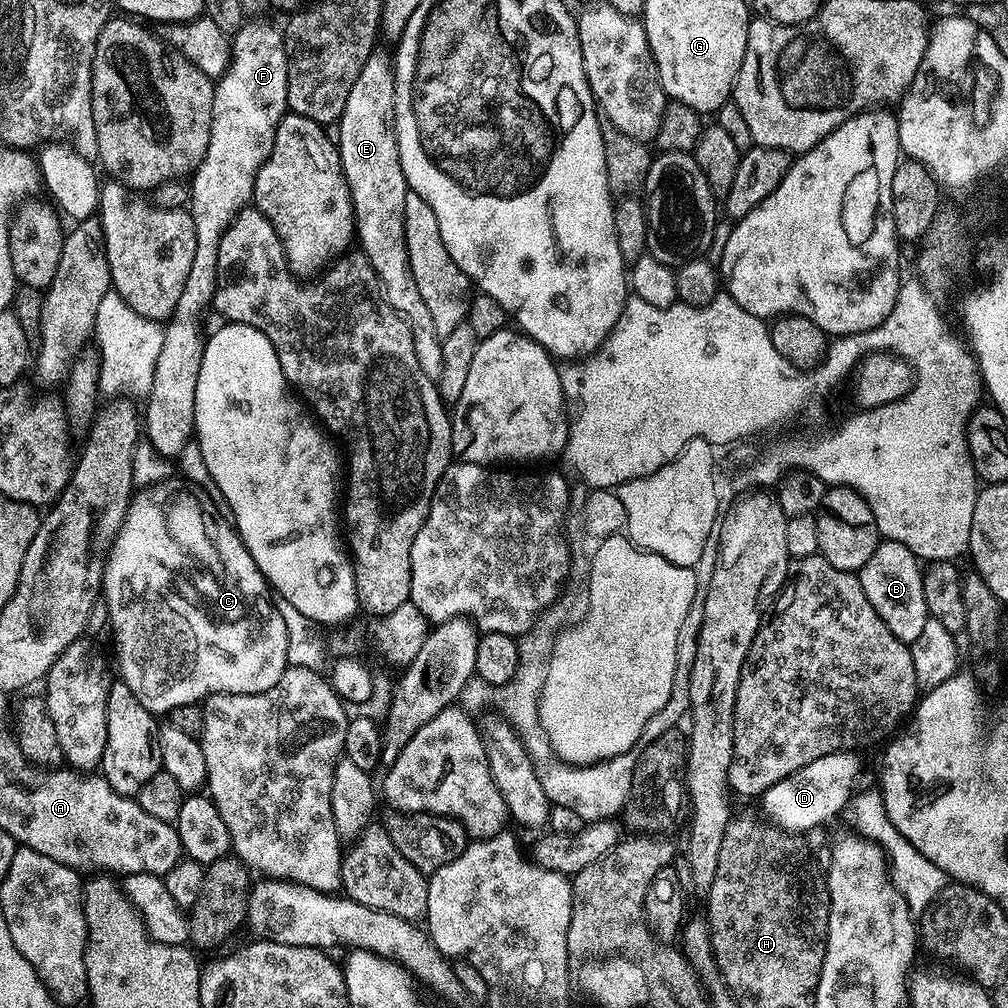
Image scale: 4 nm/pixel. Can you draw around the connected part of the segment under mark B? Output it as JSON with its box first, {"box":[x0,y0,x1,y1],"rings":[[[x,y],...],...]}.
{"box":[858,539,929,645],"rings":[[[881,539],[874,554],[870,554],[870,558],[858,572],[862,590],[866,598],[870,598],[870,606],[878,610],[882,622],[886,622],[886,626],[890,626],[893,634],[906,645],[912,645],[918,638],[929,618],[926,597],[923,594],[925,573],[919,566],[921,567],[918,557],[906,550],[902,542]]]}

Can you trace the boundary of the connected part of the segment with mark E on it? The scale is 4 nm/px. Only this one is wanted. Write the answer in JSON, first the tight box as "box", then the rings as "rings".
{"box":[338,46,412,283],"rings":[[[380,46],[373,47],[372,56],[362,66],[362,74],[358,74],[358,82],[350,90],[350,98],[346,98],[346,106],[342,110],[338,121],[340,128],[340,140],[338,136],[338,147],[340,150],[340,164],[344,167],[344,177],[348,183],[348,189],[352,195],[352,215],[354,224],[364,224],[364,220],[372,220],[372,228],[368,228],[368,236],[372,236],[372,248],[368,248],[363,253],[365,255],[372,252],[369,262],[376,260],[377,274],[384,272],[381,283],[385,280],[408,280],[412,275],[410,266],[404,263],[408,257],[406,250],[406,238],[400,240],[404,235],[404,227],[400,221],[404,219],[406,210],[406,194],[409,186],[406,182],[406,174],[402,174],[402,162],[398,154],[398,142],[396,141],[396,69],[394,67],[393,57]]]}

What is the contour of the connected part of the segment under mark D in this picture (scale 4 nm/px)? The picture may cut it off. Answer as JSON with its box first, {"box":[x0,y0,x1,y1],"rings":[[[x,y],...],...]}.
{"box":[762,751,860,834],"rings":[[[855,751],[826,754],[826,758],[817,758],[815,762],[810,762],[810,766],[802,766],[802,770],[770,786],[770,790],[766,790],[762,797],[764,812],[773,820],[769,821],[788,834],[801,834],[826,823],[838,812],[843,813],[857,787],[860,760],[856,756],[859,755]]]}

